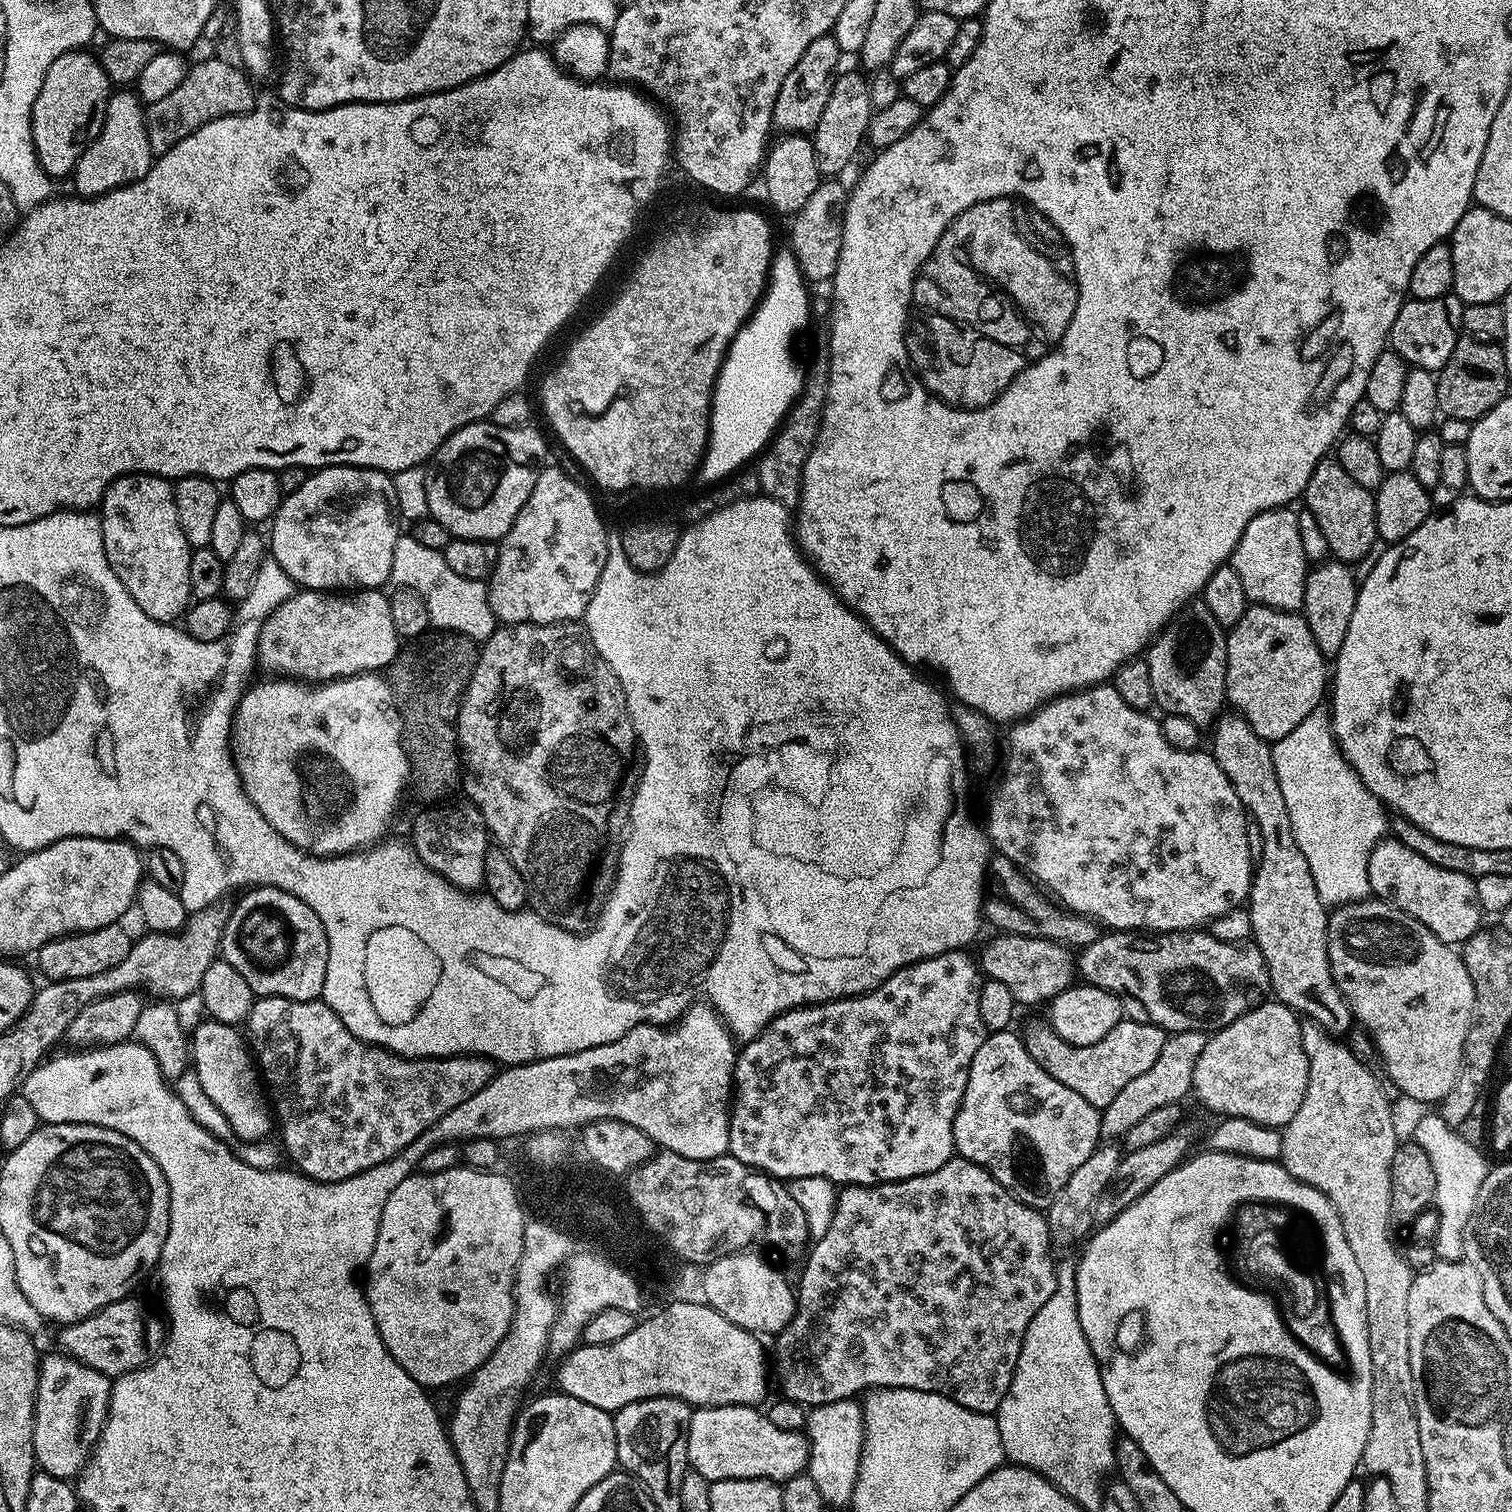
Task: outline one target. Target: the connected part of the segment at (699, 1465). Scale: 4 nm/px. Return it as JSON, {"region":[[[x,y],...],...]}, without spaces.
{"region":[[[747,1404],[696,1408],[688,1427],[688,1463],[708,1481],[758,1478],[783,1482],[808,1467],[808,1437],[803,1431],[778,1430],[759,1407]]]}

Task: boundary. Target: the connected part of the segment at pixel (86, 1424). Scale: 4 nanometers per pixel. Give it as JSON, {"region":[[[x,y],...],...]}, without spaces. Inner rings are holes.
{"region":[[[59,1354],[60,1356],[48,1356],[39,1361],[38,1375],[36,1378],[36,1409],[34,1410],[34,1454],[36,1455],[36,1463],[39,1471],[50,1474],[59,1480],[71,1481],[73,1478],[79,1477],[80,1471],[87,1464],[89,1456],[92,1455],[93,1448],[100,1440],[100,1431],[104,1428],[104,1423],[108,1417],[108,1404],[112,1401],[112,1380],[106,1374],[102,1374],[98,1370],[94,1370],[90,1366],[86,1366],[82,1362],[78,1362],[73,1356],[67,1354]]]}

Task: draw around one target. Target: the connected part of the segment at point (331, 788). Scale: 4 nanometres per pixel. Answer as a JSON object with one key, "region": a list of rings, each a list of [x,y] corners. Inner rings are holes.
{"region":[[[359,672],[356,676],[343,680],[316,683],[291,678],[268,679],[272,680],[264,680],[261,684],[253,683],[245,691],[236,708],[236,715],[232,717],[232,757],[250,802],[258,806],[262,818],[266,818],[266,822],[270,822],[270,826],[274,826],[274,830],[278,830],[278,834],[286,838],[286,842],[298,846],[303,852],[309,852],[312,856],[344,856],[347,852],[358,852],[372,847],[373,844],[381,843],[389,835],[388,827],[396,816],[396,807],[400,804],[404,783],[407,785],[410,780],[408,758],[401,740],[399,710],[387,679],[374,672]]]}

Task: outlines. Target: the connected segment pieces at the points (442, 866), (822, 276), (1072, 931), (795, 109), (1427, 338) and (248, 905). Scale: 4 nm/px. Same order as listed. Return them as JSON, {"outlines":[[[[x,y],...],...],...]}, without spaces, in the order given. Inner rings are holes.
{"outlines":[[[[464,802],[462,806],[448,806],[440,804],[429,807],[420,813],[412,824],[410,842],[428,868],[434,869],[440,876],[445,877],[451,884],[461,890],[476,890],[485,883],[487,869],[487,853],[490,847],[490,834],[485,826],[485,820],[476,806]]],[[[836,178],[821,179],[818,190],[810,194],[806,206],[791,217],[792,241],[790,247],[798,258],[798,266],[802,270],[805,281],[831,281],[834,270],[838,266],[838,250],[842,246],[842,222],[844,211],[848,205],[849,189],[840,185]]],[[[997,855],[991,861],[990,868],[994,876],[996,872],[996,880],[1000,883],[1009,906],[1012,907],[1008,912],[1008,921],[1004,924],[1005,933],[1041,936],[1059,944],[1067,944],[1073,950],[1084,948],[1101,936],[1101,925],[1089,916],[1080,915],[1078,911],[1065,910],[1059,903],[1053,902],[1037,887],[1031,876],[1017,868],[1014,862],[1010,862],[1010,858]]],[[[831,34],[814,38],[814,42],[806,46],[806,54],[802,54],[802,58],[798,58],[798,63],[794,65],[794,70],[786,74],[782,90],[778,90],[778,98],[774,102],[772,122],[777,129],[781,128],[781,133],[810,134],[815,130],[818,118],[822,118],[822,110],[826,110],[826,102],[830,102],[830,90],[841,67],[840,59],[840,47]]],[[[1455,294],[1425,300],[1405,299],[1404,305],[1398,310],[1398,318],[1394,318],[1390,337],[1391,351],[1397,352],[1412,368],[1439,373],[1446,366],[1450,354],[1454,354],[1454,346],[1462,335],[1465,307]]],[[[256,886],[245,891],[244,896],[228,913],[228,925],[220,937],[222,959],[230,962],[250,986],[257,997],[281,996],[291,1000],[319,1000],[324,995],[326,982],[326,962],[328,961],[328,939],[322,922],[306,902],[294,894],[286,894],[277,888]]]]}

